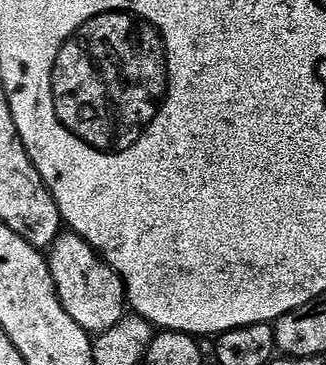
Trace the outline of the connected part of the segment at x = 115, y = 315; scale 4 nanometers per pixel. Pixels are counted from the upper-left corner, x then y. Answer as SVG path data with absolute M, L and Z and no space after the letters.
M71 231L61 232L54 244L47 250L46 260L56 284L58 299L66 315L70 315L70 319L74 319L78 327L82 327L90 335L99 335L115 327L124 318L126 315L124 280L104 262L104 258L92 248L90 242L83 241L78 234Z

